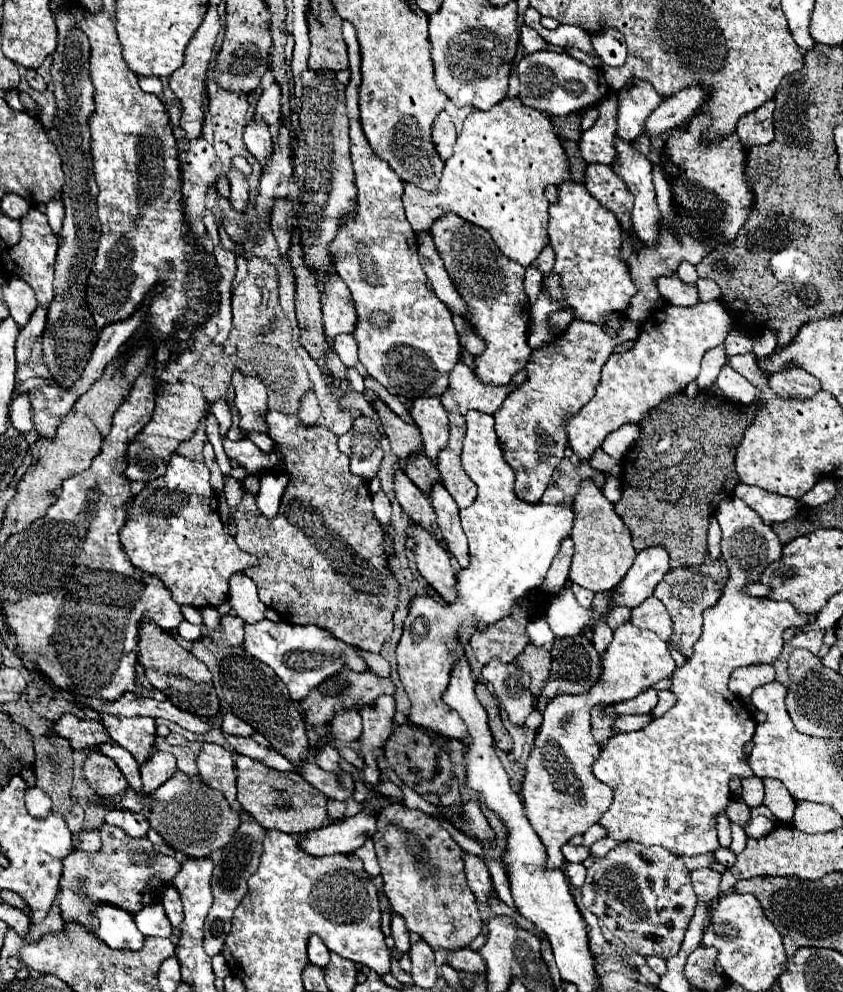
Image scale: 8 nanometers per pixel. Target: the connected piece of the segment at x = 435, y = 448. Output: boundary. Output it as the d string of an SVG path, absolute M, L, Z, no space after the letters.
M438 396L418 398L412 406L412 420L422 432L422 444L426 456L436 462L438 452L446 446L448 440L448 412L444 410Z

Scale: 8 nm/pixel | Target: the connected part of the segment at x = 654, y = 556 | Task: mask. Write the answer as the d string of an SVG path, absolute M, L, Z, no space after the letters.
M662 546L642 550L636 556L628 574L612 590L608 608L614 608L614 606L636 608L638 604L642 604L646 598L652 596L656 584L664 578L666 570L670 570L668 552Z

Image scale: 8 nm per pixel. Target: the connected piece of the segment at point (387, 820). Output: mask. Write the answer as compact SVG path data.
M392 804L380 810L378 830L372 840L378 864L382 868L384 892L390 900L392 910L396 910L404 918L408 932L418 934L422 940L428 942L432 950L458 950L470 946L470 942L482 932L482 920L474 894L466 884L462 848L452 840L448 830L430 814Z

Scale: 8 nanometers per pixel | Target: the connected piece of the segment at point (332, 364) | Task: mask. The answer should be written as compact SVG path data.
M330 348L330 352L328 352L328 368L330 368L330 372L336 376L336 378L348 378L348 370L346 370L346 366L338 360L338 356L336 356L336 352Z

